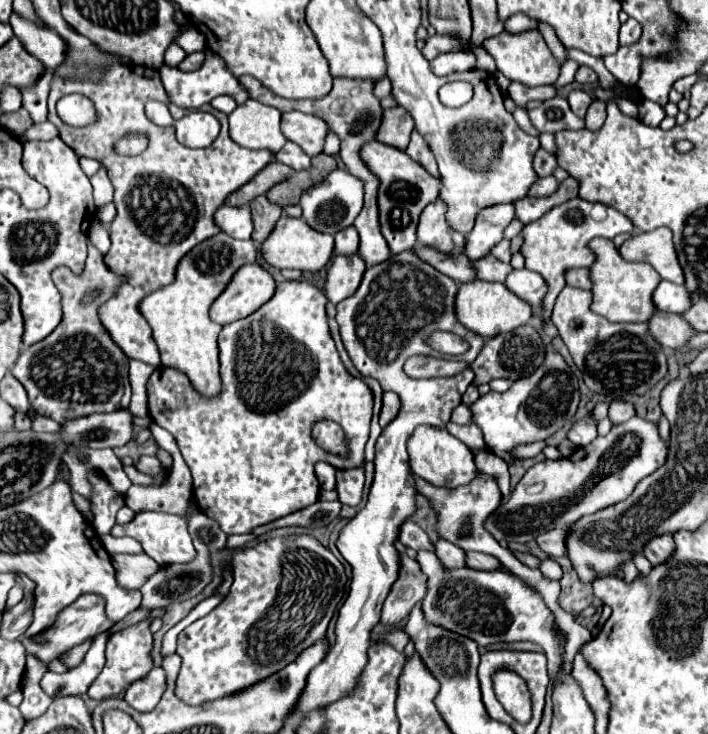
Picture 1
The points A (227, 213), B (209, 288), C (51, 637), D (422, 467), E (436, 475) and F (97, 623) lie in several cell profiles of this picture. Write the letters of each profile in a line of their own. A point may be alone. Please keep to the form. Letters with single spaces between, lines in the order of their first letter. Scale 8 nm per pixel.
A
B
C F
D E

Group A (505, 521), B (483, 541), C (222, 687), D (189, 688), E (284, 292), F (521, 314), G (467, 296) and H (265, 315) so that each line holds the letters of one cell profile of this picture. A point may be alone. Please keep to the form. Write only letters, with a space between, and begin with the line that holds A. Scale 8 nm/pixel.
A
B
C D
E H
F G

